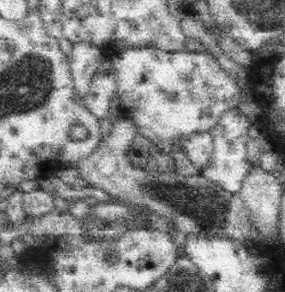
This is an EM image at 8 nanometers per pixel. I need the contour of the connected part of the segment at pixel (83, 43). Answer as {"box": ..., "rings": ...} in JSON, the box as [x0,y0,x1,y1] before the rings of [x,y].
{"box":[68,40,105,106],"rings":[[[75,40],[72,42],[72,51],[68,57],[70,75],[77,101],[86,106],[88,85],[93,70],[105,60],[103,50],[91,40]]]}

